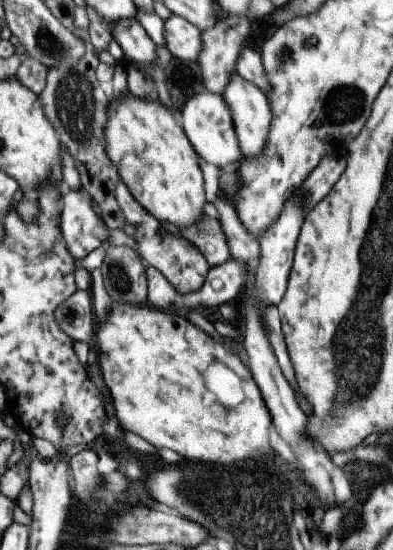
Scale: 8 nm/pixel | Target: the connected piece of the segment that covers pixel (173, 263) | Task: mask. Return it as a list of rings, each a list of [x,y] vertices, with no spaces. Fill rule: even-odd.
[[[120,180],[115,186],[114,198],[124,213],[125,222],[136,228],[136,233],[132,235],[136,241],[136,254],[146,266],[154,267],[181,295],[194,292],[204,285],[210,266],[191,242],[189,243],[184,237],[176,237],[168,232],[163,233],[159,222],[134,200]]]

